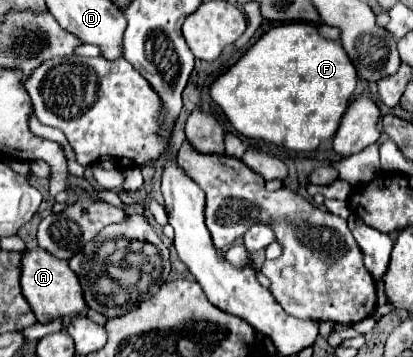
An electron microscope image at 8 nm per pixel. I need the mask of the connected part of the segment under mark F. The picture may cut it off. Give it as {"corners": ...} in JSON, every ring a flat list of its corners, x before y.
{"corners":[[293,21,271,28,267,34,263,34,227,72,213,80,209,86,209,96,221,106,231,126,241,136,283,146,289,152,309,152,337,132,339,120,347,110,355,84,355,66,349,62,341,44,319,36,317,28,311,23]]}

